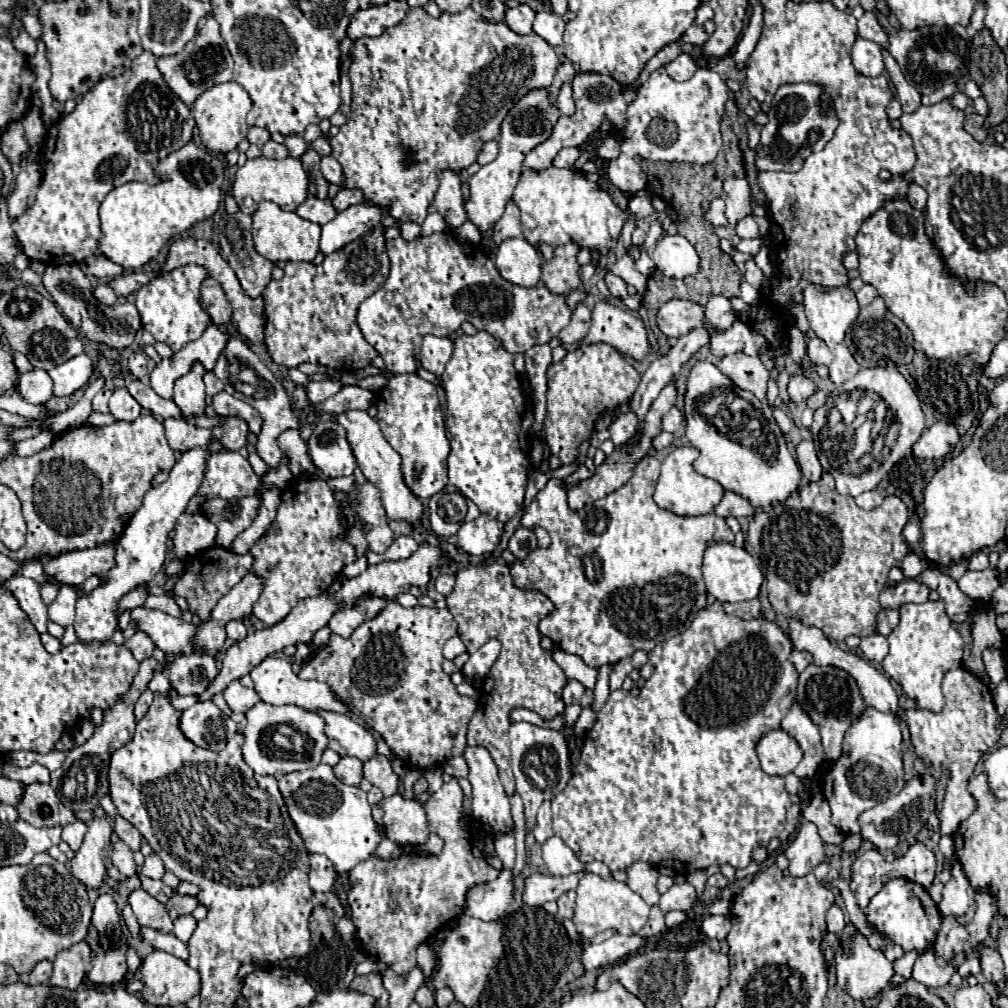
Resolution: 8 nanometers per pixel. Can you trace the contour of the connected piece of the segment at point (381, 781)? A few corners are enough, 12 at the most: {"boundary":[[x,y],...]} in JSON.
{"boundary":[[386,756],[364,762],[364,778],[384,796],[396,794],[398,776]]}

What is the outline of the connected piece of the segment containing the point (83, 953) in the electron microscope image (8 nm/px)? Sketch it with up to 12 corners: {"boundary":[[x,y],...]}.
{"boundary":[[88,940],[60,950],[50,984],[78,988],[92,970]]}

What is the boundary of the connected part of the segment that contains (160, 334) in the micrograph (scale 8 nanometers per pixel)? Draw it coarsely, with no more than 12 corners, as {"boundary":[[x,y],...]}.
{"boundary":[[186,264],[136,294],[144,330],[174,352],[210,324],[200,286]]}

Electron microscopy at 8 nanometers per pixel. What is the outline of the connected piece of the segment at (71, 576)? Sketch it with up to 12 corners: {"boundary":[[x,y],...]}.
{"boundary":[[114,546],[68,552],[44,562],[50,582],[80,586],[114,568]]}

